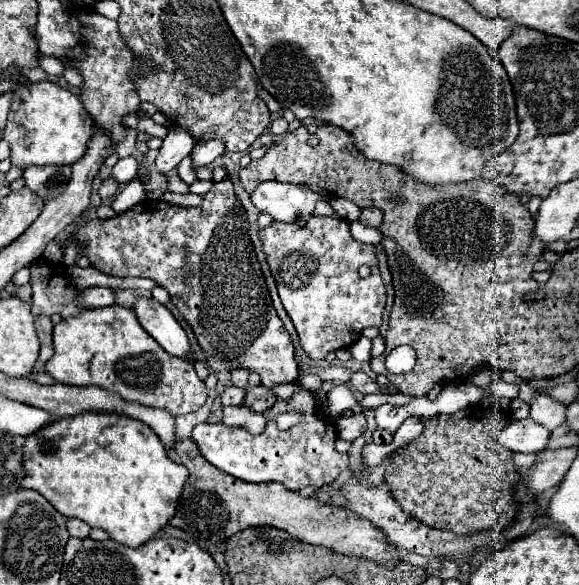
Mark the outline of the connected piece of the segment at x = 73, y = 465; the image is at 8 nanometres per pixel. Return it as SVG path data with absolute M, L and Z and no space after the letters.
M83 413L57 419L57 423L27 437L23 467L27 477L21 481L21 487L41 493L63 517L75 517L91 527L105 529L113 541L127 547L141 547L171 521L189 477L183 465L167 457L163 443L159 443L151 427L111 413Z

